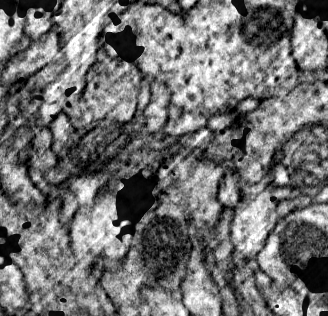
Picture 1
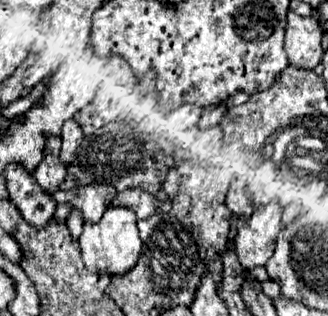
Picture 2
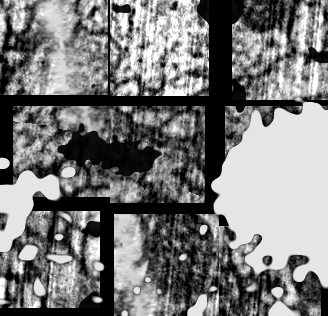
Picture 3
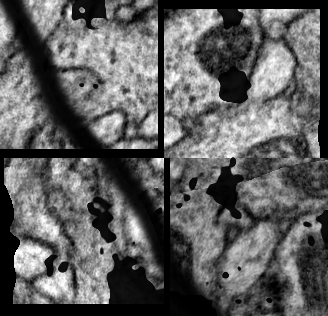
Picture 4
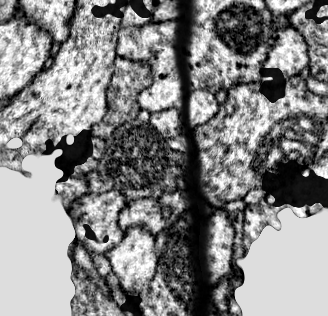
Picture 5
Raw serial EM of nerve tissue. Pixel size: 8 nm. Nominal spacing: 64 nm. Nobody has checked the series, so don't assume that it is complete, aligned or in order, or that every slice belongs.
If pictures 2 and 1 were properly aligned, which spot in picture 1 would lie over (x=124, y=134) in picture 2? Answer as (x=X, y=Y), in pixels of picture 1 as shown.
(x=114, y=129)

